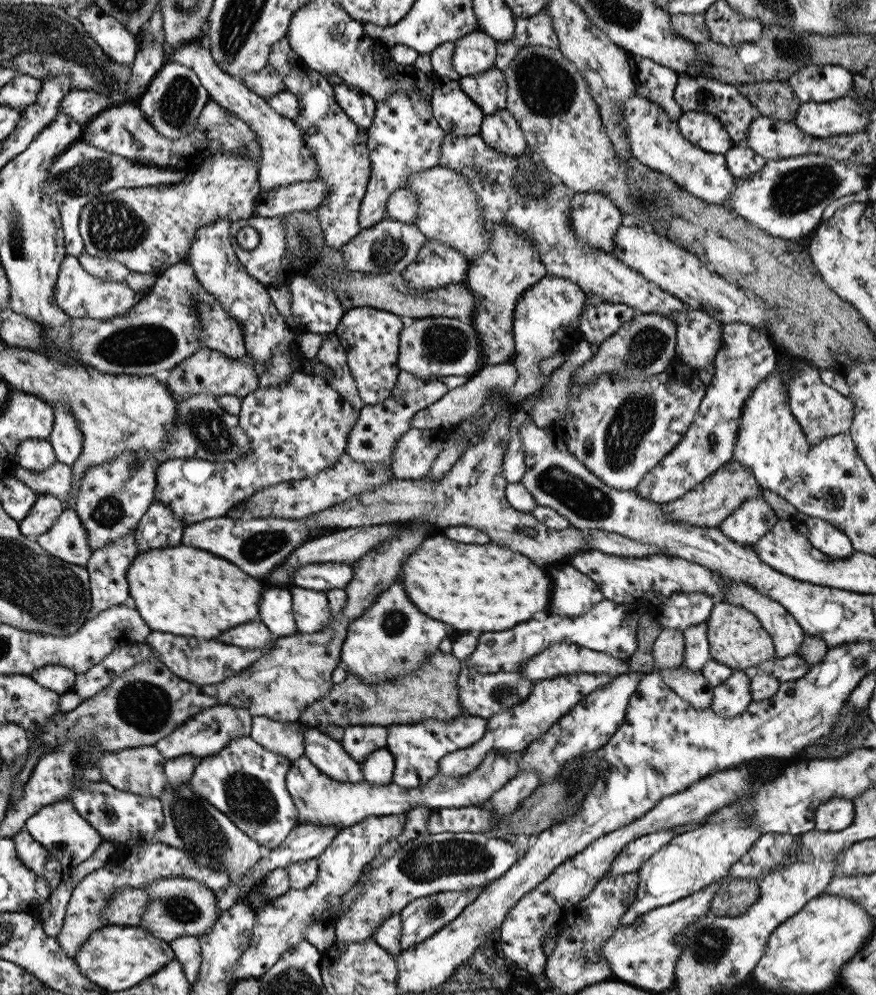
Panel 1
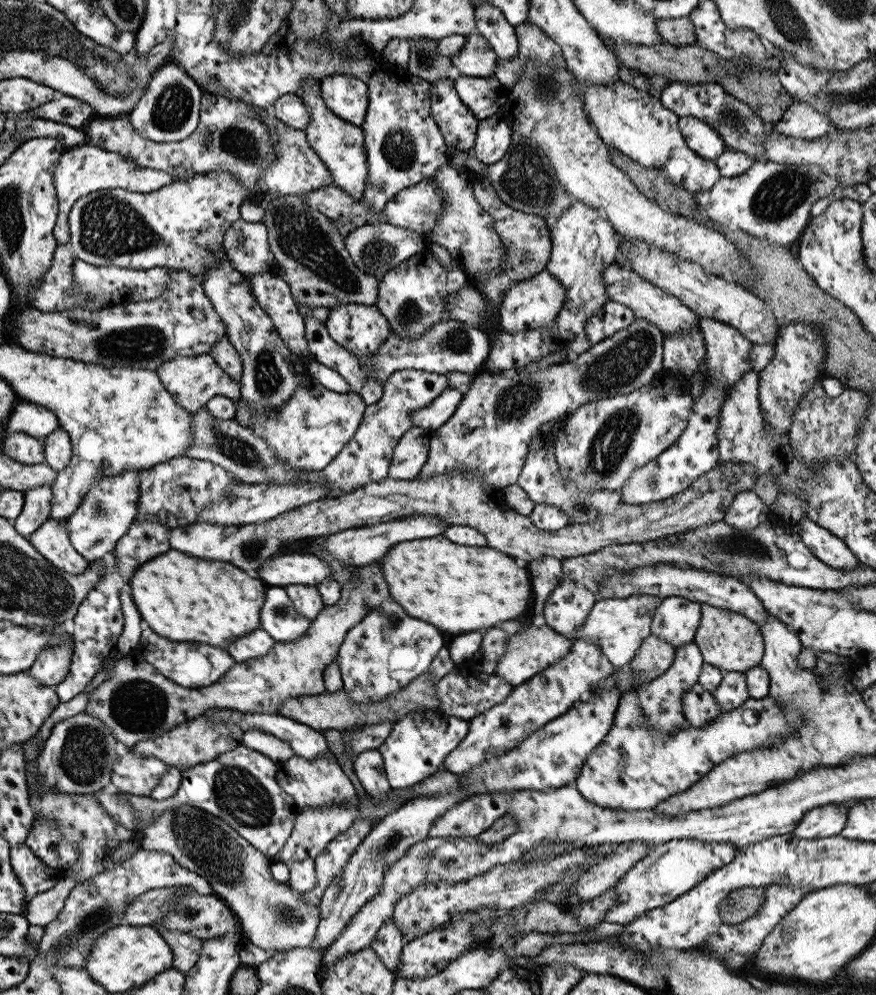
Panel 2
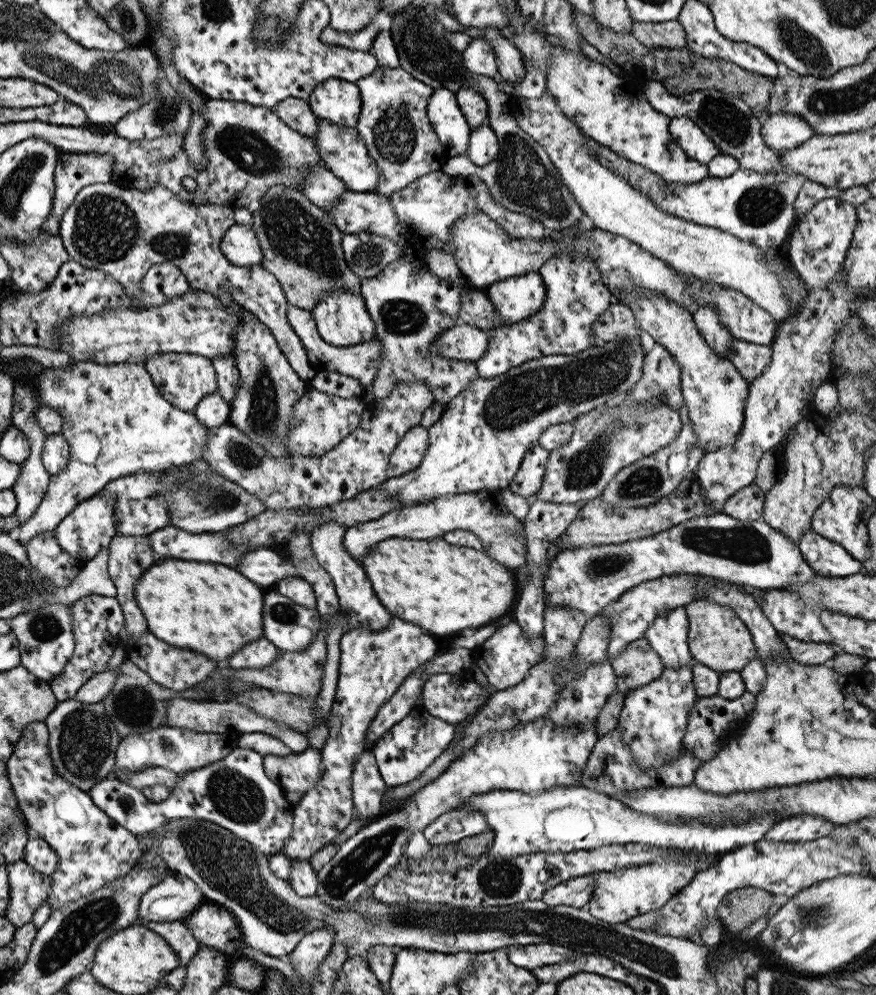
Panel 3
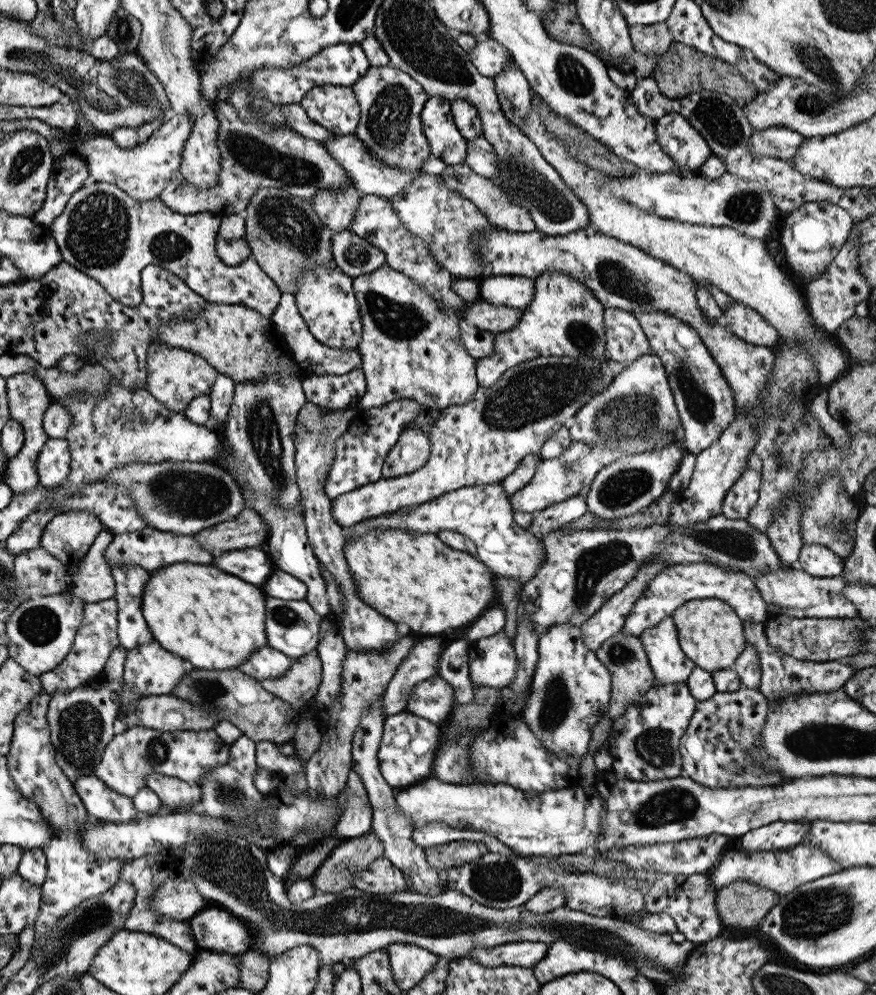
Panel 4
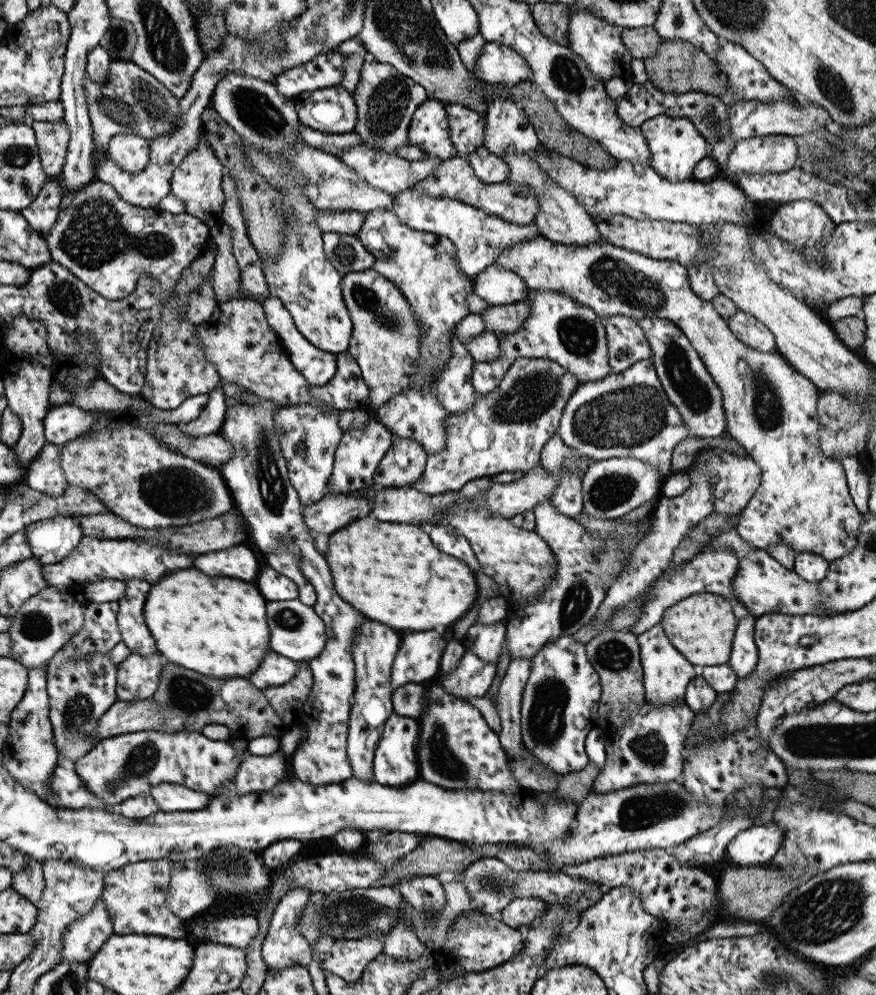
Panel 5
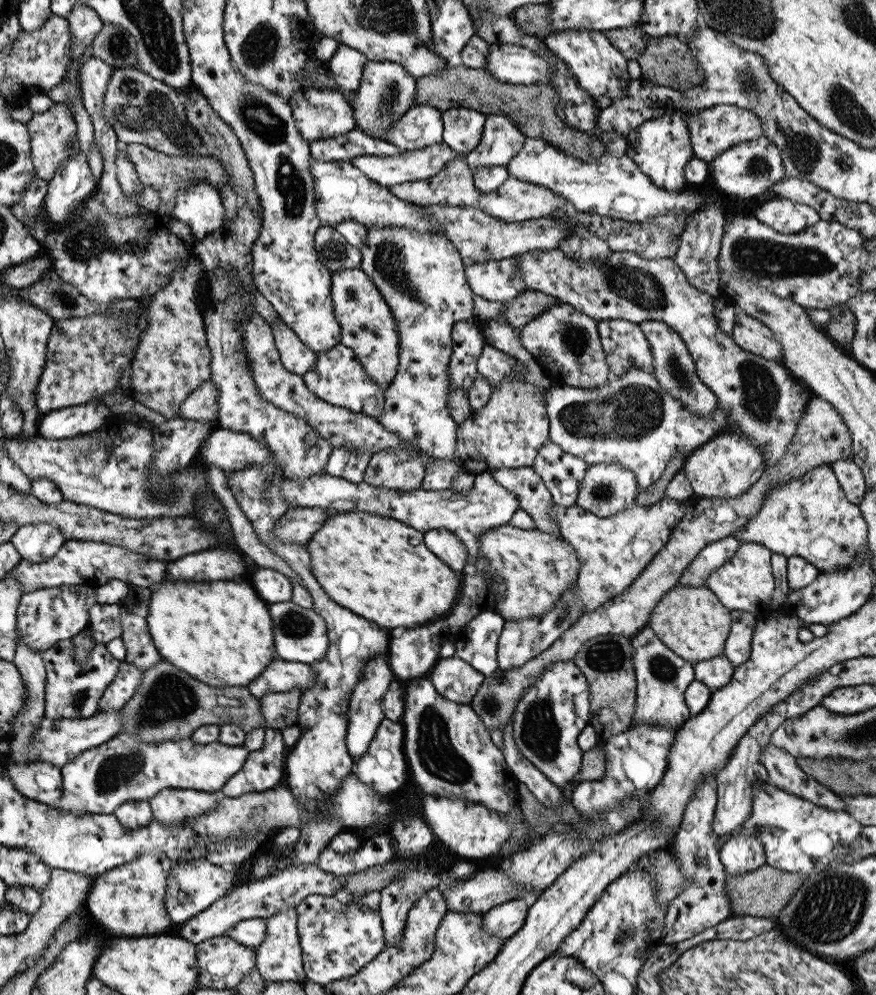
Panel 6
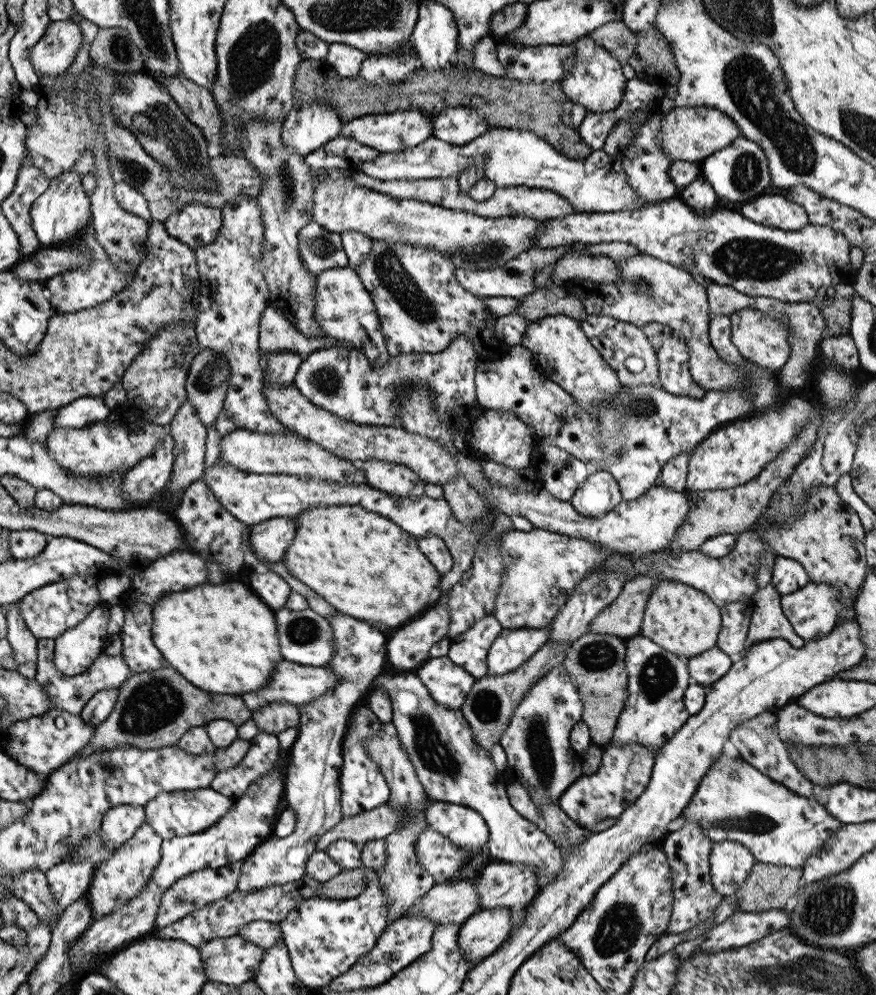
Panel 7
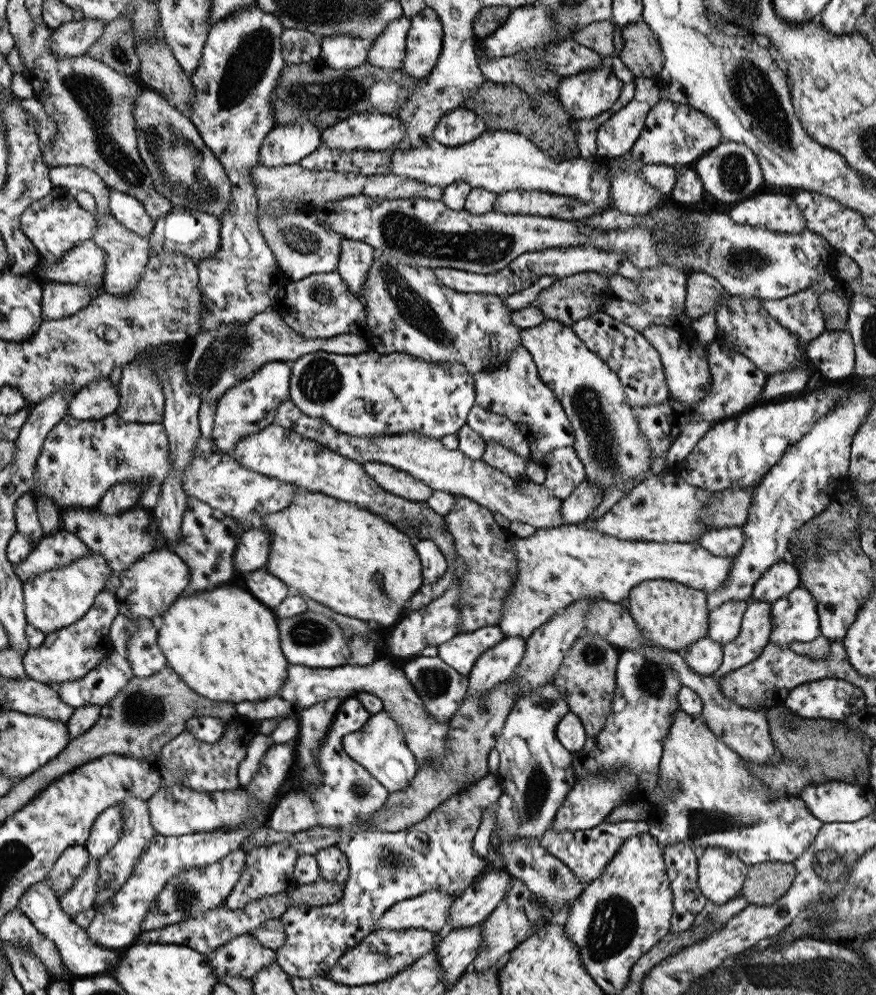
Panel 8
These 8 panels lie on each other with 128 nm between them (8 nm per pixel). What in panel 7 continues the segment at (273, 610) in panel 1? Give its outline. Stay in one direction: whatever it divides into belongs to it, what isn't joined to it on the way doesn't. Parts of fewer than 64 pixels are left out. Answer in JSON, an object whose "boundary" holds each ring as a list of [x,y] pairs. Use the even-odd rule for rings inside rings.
{"boundary":[[[283,606],[275,610],[275,626],[279,638],[279,652],[283,660],[301,666],[323,667],[333,657],[333,636],[327,618],[307,608],[294,611]]]}

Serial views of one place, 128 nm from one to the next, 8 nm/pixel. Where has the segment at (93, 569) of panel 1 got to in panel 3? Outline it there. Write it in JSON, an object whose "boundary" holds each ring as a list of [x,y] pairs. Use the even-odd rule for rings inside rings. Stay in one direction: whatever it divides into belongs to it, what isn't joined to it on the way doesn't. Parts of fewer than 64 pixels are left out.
{"boundary":[[[89,595],[77,599],[70,608],[74,649],[63,666],[63,672],[48,681],[49,688],[58,702],[74,698],[77,689],[91,676],[103,672],[116,646],[120,646],[119,633],[123,632],[123,611],[115,597]]]}

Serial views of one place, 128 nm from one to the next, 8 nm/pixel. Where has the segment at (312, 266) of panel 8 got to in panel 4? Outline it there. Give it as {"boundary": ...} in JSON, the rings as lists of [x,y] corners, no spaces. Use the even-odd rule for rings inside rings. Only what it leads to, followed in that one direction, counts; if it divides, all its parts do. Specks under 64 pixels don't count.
{"boundary":[[[350,230],[333,232],[332,256],[336,269],[351,278],[370,274],[385,264],[385,254]]]}

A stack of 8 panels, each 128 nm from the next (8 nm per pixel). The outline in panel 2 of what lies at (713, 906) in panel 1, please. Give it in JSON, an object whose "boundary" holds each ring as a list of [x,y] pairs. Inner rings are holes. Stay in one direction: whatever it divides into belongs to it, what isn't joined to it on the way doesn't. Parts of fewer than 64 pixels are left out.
{"boundary":[[[745,886],[725,895],[717,905],[721,923],[734,925],[754,915],[764,899],[764,887]]]}

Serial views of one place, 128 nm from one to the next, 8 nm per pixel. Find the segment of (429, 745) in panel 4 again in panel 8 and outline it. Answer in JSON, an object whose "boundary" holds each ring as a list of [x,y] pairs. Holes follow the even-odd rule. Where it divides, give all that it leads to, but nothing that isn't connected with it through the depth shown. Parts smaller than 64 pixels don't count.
{"boundary":[[[355,696],[342,699],[337,713],[332,720],[328,736],[321,744],[320,754],[316,764],[322,774],[322,784],[317,789],[290,790],[285,796],[278,798],[279,802],[273,804],[263,824],[277,832],[293,834],[313,827],[333,827],[341,829],[337,845],[342,854],[345,854],[349,864],[347,878],[343,882],[341,898],[331,905],[308,907],[307,905],[289,906],[278,918],[281,921],[285,934],[285,943],[275,951],[275,962],[284,973],[297,978],[325,978],[337,958],[361,942],[361,938],[375,930],[375,920],[381,918],[392,904],[406,898],[413,898],[429,890],[439,890],[443,893],[459,896],[471,882],[481,873],[485,872],[484,860],[478,858],[472,850],[471,839],[481,822],[483,807],[489,803],[496,803],[502,795],[501,787],[495,775],[489,772],[465,793],[459,793],[448,797],[439,806],[423,818],[421,822],[403,828],[403,830],[385,832],[377,830],[369,824],[369,817],[378,811],[386,802],[387,790],[375,778],[352,760],[342,748],[342,738],[347,734],[359,731],[366,723],[370,715],[361,706]]]}

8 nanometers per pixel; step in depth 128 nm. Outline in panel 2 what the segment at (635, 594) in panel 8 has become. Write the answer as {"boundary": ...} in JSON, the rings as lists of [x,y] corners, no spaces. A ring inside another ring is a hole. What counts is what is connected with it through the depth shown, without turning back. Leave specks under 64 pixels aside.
{"boundary":[[[705,603],[701,605],[701,618],[692,638],[701,651],[703,662],[715,666],[723,672],[743,673],[759,665],[763,656],[763,639],[761,626],[747,617],[727,609],[717,608]]]}

